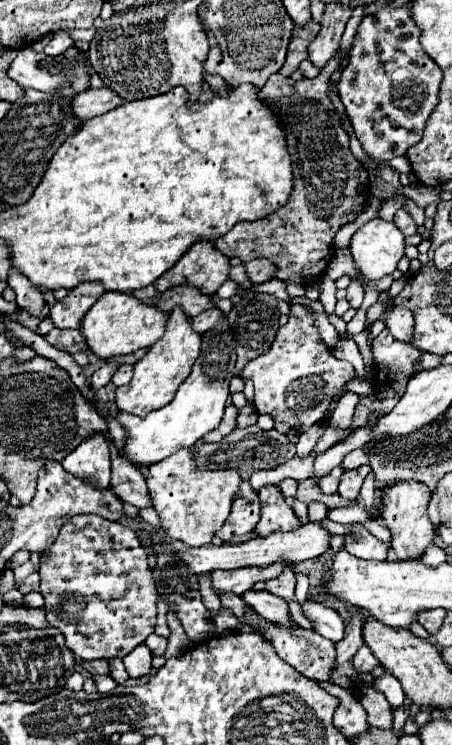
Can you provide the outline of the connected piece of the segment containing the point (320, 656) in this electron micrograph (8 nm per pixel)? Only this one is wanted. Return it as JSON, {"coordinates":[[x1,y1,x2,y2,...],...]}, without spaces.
{"coordinates":[[220,594,220,600,222,600,222,606,226,610,230,610,240,624,248,622,250,626,254,626,258,632,262,632,270,642,272,646,276,648,278,656,282,660,286,660,292,668,296,668,300,674,304,674,306,678,312,678,312,680,330,680,330,674,336,666,336,644,322,638,320,634,312,632,312,630,304,630,300,626,294,626,294,628,286,628,286,626,278,626,276,622,268,622,268,620,262,620,262,616,258,616,256,612,250,612,248,604,236,596,236,594]]}

